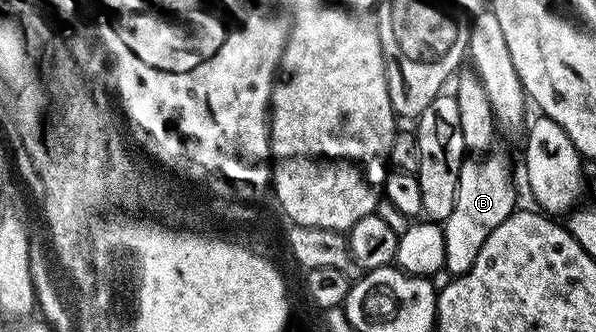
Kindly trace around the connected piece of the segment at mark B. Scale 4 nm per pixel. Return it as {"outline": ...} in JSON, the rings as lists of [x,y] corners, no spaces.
{"outline":[[[486,153],[484,156],[466,157],[465,163],[459,168],[459,188],[455,192],[455,208],[451,208],[451,216],[447,216],[447,220],[443,224],[445,231],[445,270],[450,275],[465,274],[471,268],[471,264],[475,264],[475,256],[479,256],[479,248],[483,248],[483,244],[487,241],[487,236],[491,236],[491,232],[495,232],[495,228],[499,228],[499,224],[503,224],[503,220],[507,220],[507,216],[511,216],[513,211],[518,209],[517,190],[513,187],[513,170],[509,167],[509,158],[505,154]]]}

